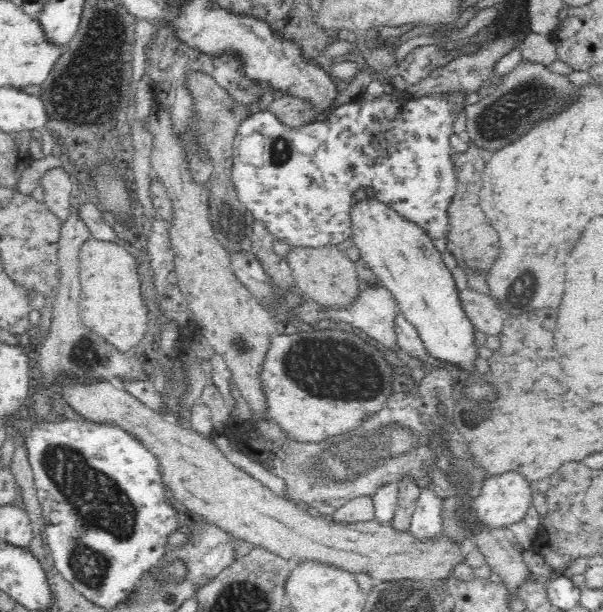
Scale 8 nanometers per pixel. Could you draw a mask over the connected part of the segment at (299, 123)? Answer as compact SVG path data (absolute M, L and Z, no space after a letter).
M276 95L266 107L288 127L302 127L318 120L308 104L290 95Z

